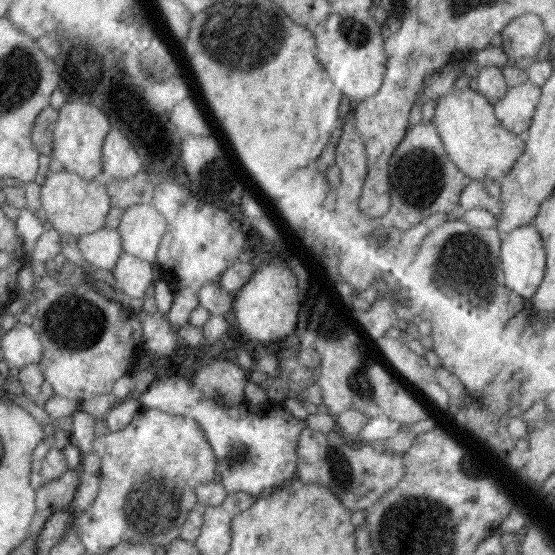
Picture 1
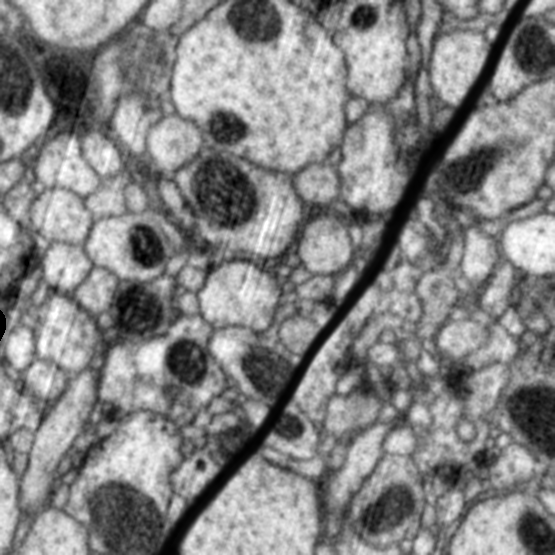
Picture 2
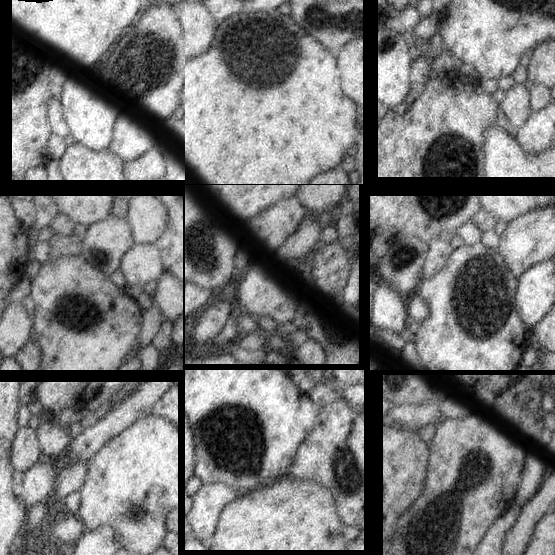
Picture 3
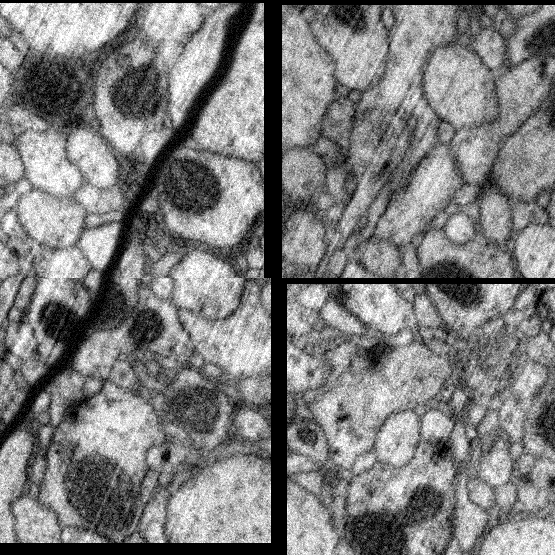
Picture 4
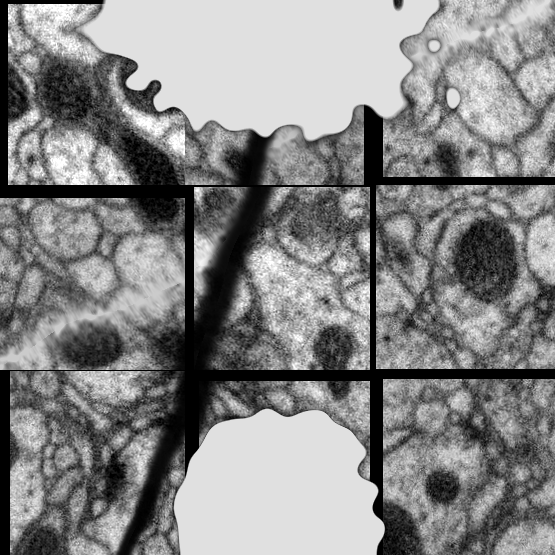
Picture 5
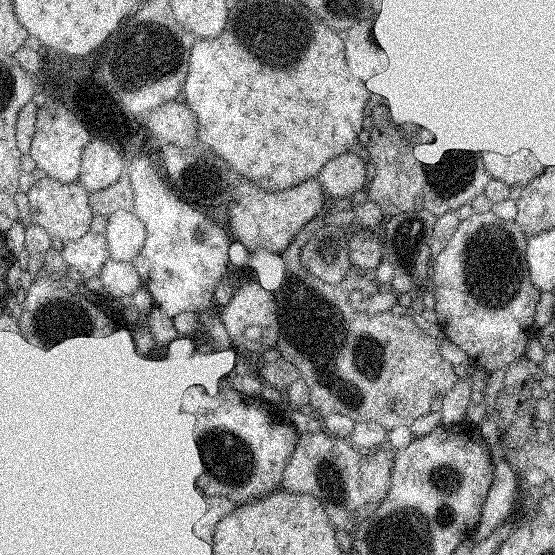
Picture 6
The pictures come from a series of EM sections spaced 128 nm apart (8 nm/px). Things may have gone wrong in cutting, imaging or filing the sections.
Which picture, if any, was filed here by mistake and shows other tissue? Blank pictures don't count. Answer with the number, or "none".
none

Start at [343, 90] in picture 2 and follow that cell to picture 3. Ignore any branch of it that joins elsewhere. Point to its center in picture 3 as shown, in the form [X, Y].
[260, 115]

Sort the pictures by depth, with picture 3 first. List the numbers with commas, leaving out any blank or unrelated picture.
3, 6, 1, 5, 4, 2

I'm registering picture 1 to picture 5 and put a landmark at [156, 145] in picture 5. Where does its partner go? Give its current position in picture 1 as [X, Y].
[159, 121]

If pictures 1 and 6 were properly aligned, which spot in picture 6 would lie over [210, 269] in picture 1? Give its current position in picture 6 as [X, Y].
[189, 275]

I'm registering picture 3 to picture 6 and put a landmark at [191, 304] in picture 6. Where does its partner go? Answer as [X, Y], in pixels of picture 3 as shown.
[202, 268]

